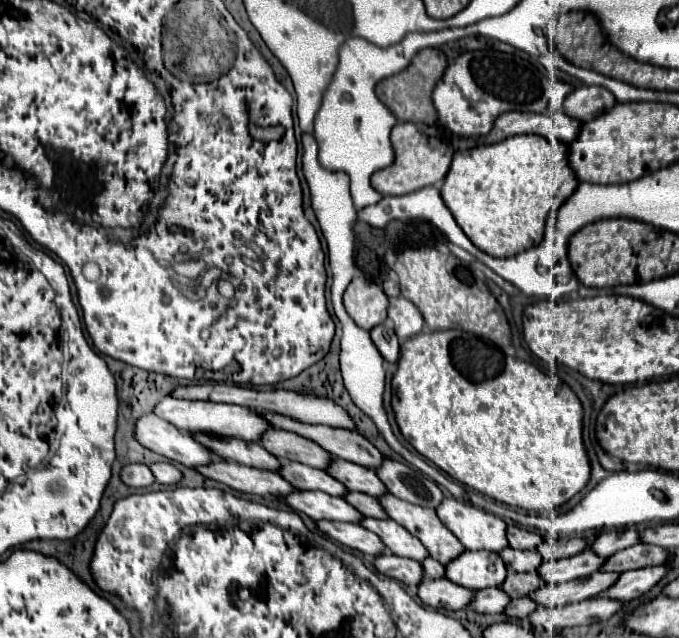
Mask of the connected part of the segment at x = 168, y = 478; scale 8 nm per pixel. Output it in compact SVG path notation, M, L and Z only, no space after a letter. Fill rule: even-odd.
M154 463L150 467L152 467L152 473L156 475L156 481L158 483L176 485L182 479L182 473L172 463Z

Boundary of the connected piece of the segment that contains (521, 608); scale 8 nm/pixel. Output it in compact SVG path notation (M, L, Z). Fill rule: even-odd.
M528 597L528 599L514 599L512 601L512 605L508 607L508 611L506 611L506 615L510 615L510 617L518 617L518 619L526 619L532 611L536 611L536 603Z

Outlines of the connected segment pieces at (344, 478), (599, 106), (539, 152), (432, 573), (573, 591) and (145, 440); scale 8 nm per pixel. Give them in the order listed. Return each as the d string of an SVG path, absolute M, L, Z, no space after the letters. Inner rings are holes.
M334 457L334 463L332 463L332 467L328 467L328 473L334 479L340 479L340 483L344 483L350 491L368 493L372 497L382 497L382 495L388 493L386 485L380 481L376 471L372 471L368 467L354 465L354 463L348 463L344 459Z
M584 85L574 89L566 101L564 101L564 111L568 111L574 119L580 119L586 123L588 119L594 119L596 115L606 113L616 105L616 97L600 85Z
M514 135L494 145L480 145L456 153L440 193L456 223L482 251L494 257L510 257L542 243L548 213L556 211L576 187L578 177L568 163L568 147L564 143L550 143L544 135Z
M424 559L422 567L424 567L424 575L430 579L442 579L446 573L446 567L442 563L438 563L436 559Z
M596 571L596 575L588 575L584 579L574 579L560 585L544 585L540 591L536 591L536 595L530 597L546 607L564 607L600 595L602 591L610 589L618 581L618 577L618 573Z
M146 415L138 421L136 439L150 451L160 453L186 467L210 465L214 459L218 459L206 445L192 439L192 435L178 431L156 415Z

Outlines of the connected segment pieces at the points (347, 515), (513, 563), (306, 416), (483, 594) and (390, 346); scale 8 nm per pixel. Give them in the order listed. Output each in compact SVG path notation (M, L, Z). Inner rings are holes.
M298 491L282 501L286 501L294 511L306 513L314 521L328 519L342 523L360 523L364 519L364 515L342 497L330 497L320 491Z
M506 547L506 551L500 551L500 557L504 563L508 563L510 571L538 571L542 565L542 555L538 551L518 551L512 547Z
M210 383L210 385L188 385L188 387L178 387L174 393L174 397L182 397L182 399L202 399L202 401L216 401L216 403L234 403L234 405L242 405L242 407L250 407L250 409L258 409L262 413L278 413L284 417L290 417L294 421L300 423L310 423L310 425L328 425L334 429L346 429L346 431L356 431L356 423L352 419L352 415L340 407L338 403L334 403L328 397L316 397L316 395L308 395L308 393L298 393L298 391L288 391L288 389L268 389L268 391L256 391L256 389L248 389L248 387L238 387L238 385L224 385L224 383Z
M488 589L488 591L474 591L472 607L480 613L504 613L510 605L510 595L502 589Z
M378 325L378 327L374 327L370 331L370 337L372 337L374 345L378 347L378 351L382 353L382 357L388 363L396 363L398 361L398 357L400 357L400 343L398 343L398 337L396 337L392 327Z

